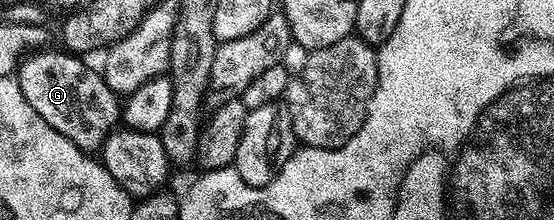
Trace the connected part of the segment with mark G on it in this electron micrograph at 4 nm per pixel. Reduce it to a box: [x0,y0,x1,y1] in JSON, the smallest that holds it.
[17,48,120,152]

